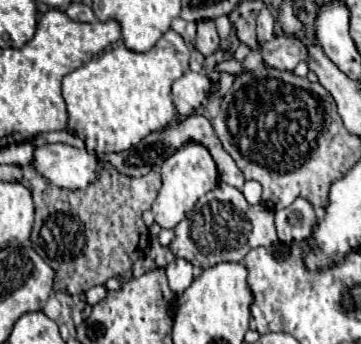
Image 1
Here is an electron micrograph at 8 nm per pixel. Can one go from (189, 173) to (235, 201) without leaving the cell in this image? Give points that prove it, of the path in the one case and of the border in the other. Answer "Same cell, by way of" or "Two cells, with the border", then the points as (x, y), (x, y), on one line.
Two cells, with the border (174, 229), (192, 211), (196, 203), (207, 192), (213, 190), (220, 181)

